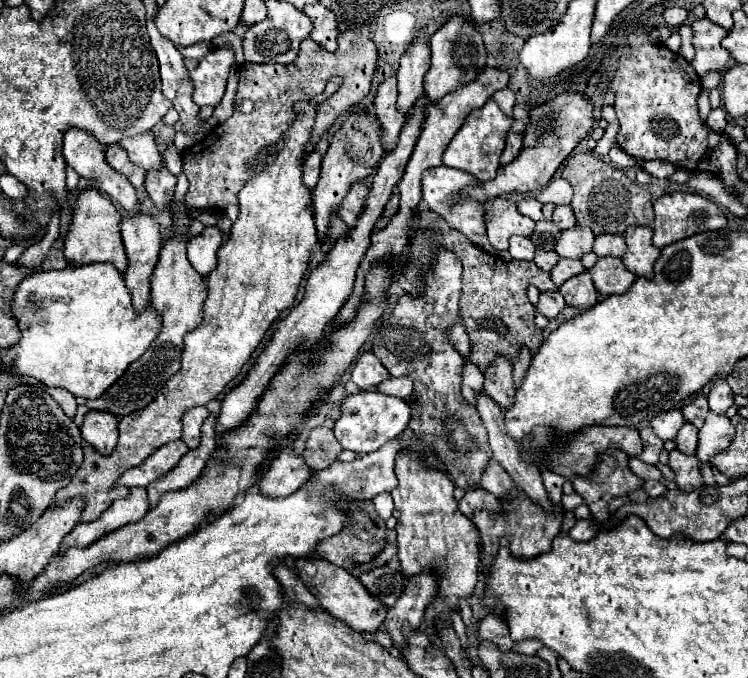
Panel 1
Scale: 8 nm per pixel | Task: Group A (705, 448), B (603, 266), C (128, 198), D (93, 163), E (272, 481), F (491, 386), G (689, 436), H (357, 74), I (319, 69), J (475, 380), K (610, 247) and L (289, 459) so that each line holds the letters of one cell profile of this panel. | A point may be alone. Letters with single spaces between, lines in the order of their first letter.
A
B
C D
E L
F
G
H I
J
K

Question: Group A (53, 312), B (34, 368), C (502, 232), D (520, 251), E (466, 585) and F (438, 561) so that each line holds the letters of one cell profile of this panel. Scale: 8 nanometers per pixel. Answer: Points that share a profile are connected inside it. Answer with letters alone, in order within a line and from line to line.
A B
C
D
E F

